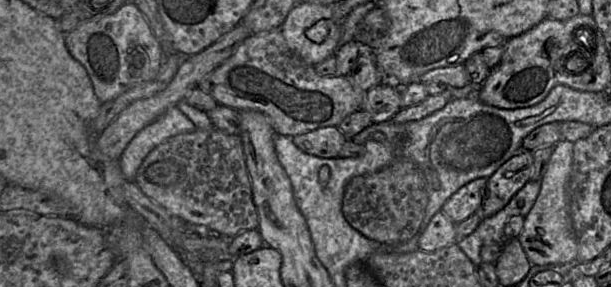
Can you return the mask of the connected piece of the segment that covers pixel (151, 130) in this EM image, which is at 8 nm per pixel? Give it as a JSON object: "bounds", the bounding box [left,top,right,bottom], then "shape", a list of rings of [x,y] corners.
{"bounds":[119,105,196,181],"shape":[[[177,105],[172,106],[140,130],[124,149],[119,163],[125,178],[133,181],[147,155],[165,140],[178,134],[193,132],[196,129],[194,123]]]}

